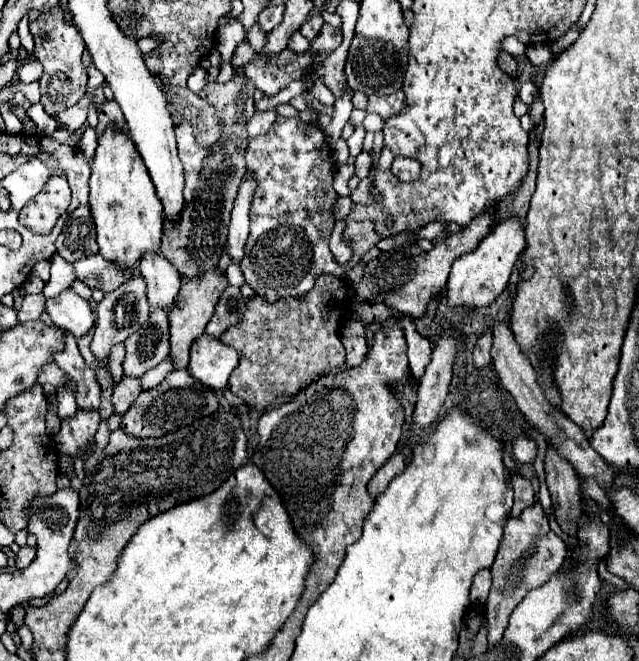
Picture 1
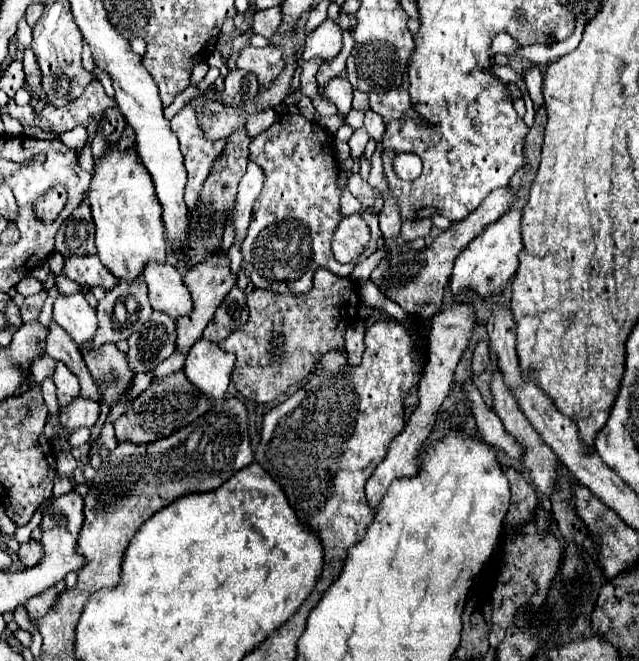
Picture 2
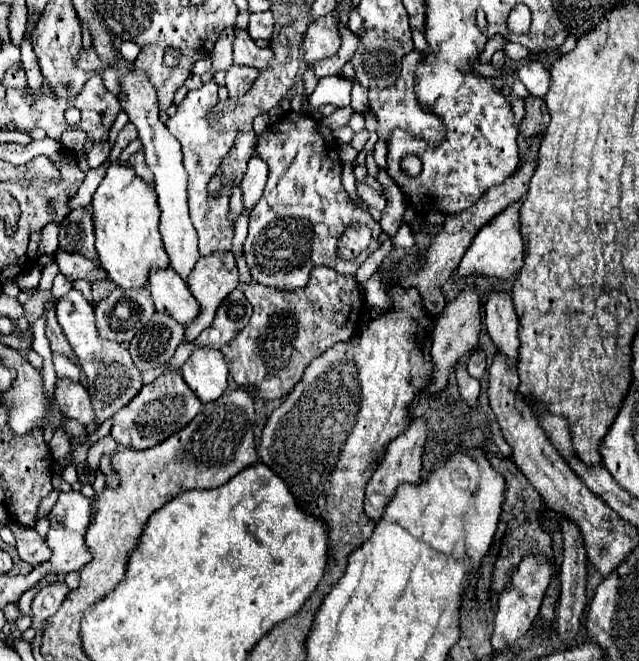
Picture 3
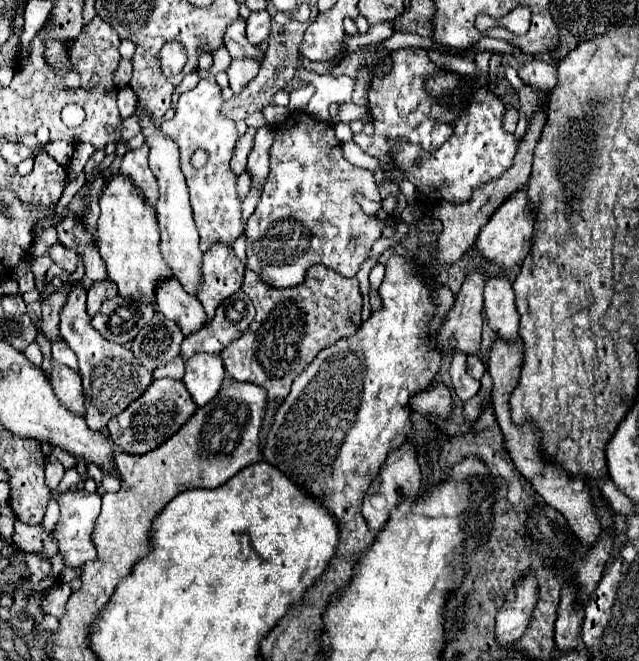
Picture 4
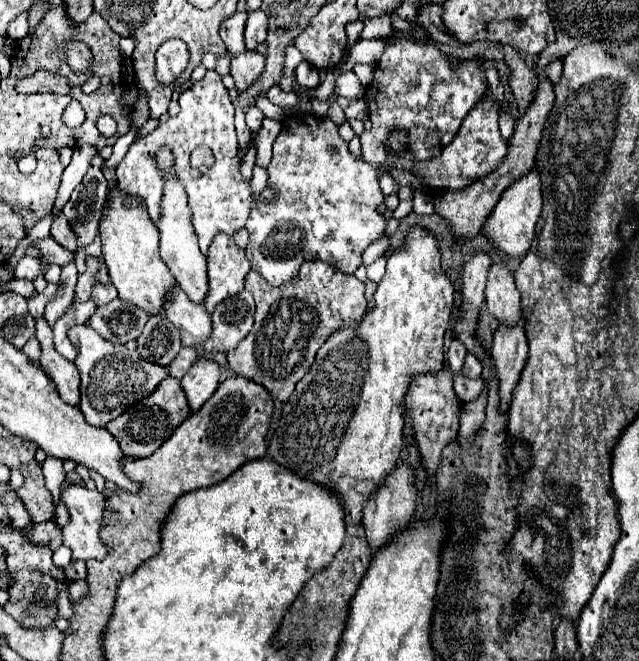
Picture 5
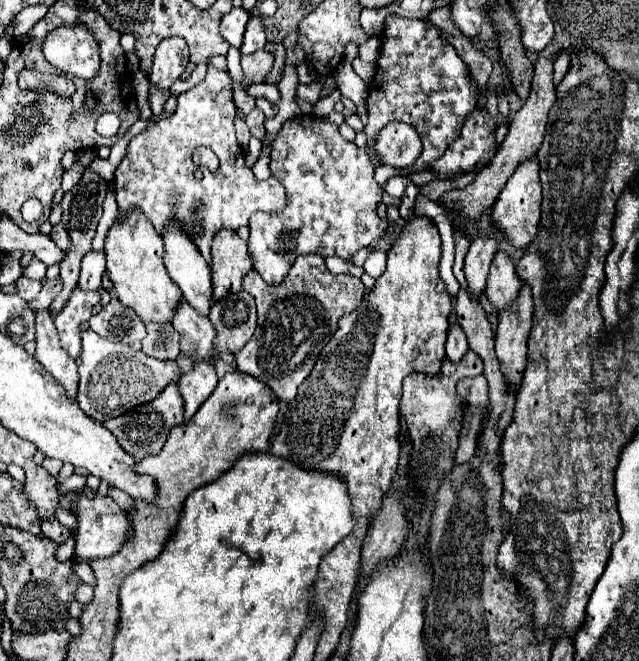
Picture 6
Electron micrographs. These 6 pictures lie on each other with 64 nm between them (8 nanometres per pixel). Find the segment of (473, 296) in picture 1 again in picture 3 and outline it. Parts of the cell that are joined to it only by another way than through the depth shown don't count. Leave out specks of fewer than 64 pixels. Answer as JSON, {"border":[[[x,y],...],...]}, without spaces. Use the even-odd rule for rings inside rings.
{"border":[[[514,202],[508,208],[504,208],[500,214],[496,214],[472,240],[468,252],[460,260],[458,266],[458,276],[470,276],[470,274],[486,274],[486,276],[498,276],[498,278],[508,278],[514,272],[522,268],[524,260],[524,240],[520,232],[520,204]]]}

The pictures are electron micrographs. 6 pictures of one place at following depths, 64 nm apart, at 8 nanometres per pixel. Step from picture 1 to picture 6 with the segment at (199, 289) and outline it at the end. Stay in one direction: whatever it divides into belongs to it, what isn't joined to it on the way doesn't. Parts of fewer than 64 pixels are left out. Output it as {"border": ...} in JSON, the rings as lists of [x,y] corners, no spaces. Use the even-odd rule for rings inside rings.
{"border":[[[222,228],[212,244],[214,300],[242,290],[242,276],[252,270],[248,244],[236,230]]]}

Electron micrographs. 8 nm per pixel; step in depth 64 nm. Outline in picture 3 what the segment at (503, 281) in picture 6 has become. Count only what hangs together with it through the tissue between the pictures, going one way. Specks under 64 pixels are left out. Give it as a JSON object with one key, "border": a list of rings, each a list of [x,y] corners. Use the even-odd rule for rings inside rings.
{"border":[[[492,290],[490,298],[484,304],[484,324],[488,328],[490,338],[514,364],[518,358],[518,316],[512,304],[512,296],[508,292]]]}

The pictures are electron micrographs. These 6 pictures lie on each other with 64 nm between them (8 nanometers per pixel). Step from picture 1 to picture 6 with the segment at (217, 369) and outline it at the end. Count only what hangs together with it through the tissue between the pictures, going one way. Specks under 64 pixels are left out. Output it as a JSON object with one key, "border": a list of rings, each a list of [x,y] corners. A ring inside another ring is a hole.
{"border":[[[196,364],[196,368],[192,368],[188,374],[180,378],[178,388],[184,398],[184,420],[190,420],[196,414],[202,402],[214,392],[216,384],[216,370],[208,368],[208,364]]]}

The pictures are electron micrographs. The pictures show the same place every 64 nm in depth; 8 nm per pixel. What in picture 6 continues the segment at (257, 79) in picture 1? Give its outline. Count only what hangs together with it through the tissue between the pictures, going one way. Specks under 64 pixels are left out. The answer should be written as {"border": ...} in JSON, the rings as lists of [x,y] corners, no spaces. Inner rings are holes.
{"border":[[[232,8],[226,16],[222,16],[222,24],[220,24],[220,32],[222,36],[236,48],[240,48],[242,44],[242,34],[244,28],[250,20],[250,14],[244,8]]]}

